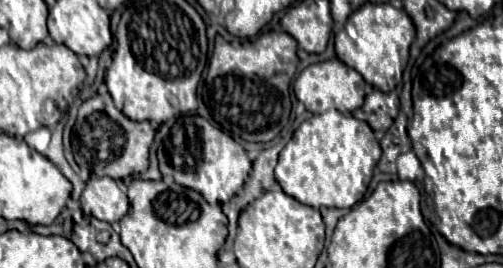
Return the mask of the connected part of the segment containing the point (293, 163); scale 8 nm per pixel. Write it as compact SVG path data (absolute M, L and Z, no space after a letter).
M335 108L305 120L279 154L275 178L283 192L307 206L353 208L367 192L381 146L367 122Z

